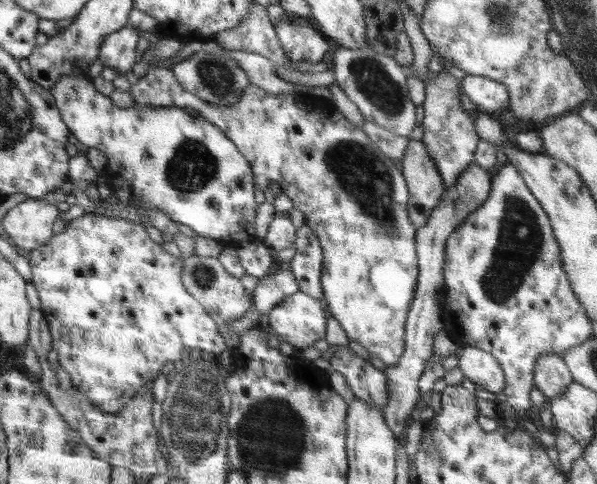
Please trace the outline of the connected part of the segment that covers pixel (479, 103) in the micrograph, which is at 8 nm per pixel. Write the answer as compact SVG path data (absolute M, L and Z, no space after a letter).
M466 75L462 89L470 101L485 113L493 113L508 108L510 94L508 88L489 77Z

